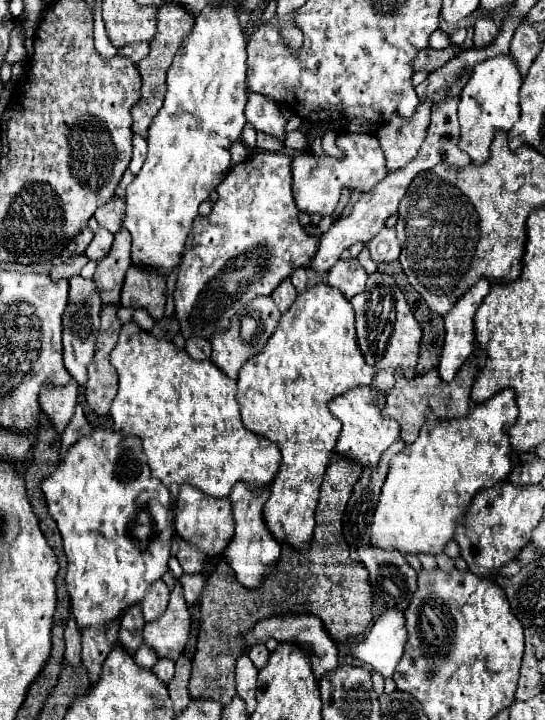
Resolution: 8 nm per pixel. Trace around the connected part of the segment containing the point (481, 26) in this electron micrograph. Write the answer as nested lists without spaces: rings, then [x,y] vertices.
[[[478,17],[474,23],[474,47],[486,47],[494,41],[498,25],[492,17]]]

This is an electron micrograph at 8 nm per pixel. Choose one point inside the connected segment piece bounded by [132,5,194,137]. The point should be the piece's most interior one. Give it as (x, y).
(174, 24)

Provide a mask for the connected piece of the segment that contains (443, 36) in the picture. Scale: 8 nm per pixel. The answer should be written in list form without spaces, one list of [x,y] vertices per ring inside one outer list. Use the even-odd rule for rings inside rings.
[[[440,29],[436,30],[429,39],[429,47],[434,49],[443,49],[450,46],[448,35]]]

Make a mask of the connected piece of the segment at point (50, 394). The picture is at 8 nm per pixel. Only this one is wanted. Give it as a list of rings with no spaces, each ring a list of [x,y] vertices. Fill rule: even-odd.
[[[70,379],[68,385],[50,385],[50,381],[46,381],[46,385],[42,385],[40,407],[50,417],[52,425],[56,427],[58,433],[64,431],[64,427],[68,425],[68,421],[74,413],[76,395],[78,395],[78,383],[74,379]]]

